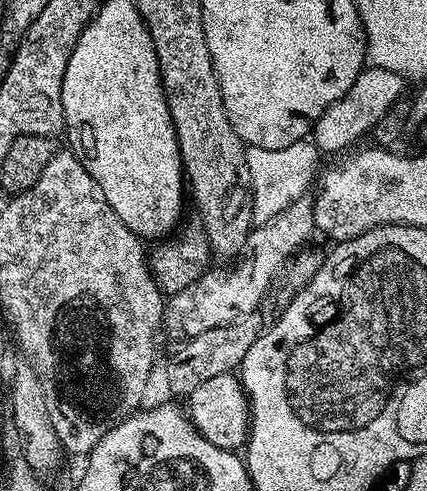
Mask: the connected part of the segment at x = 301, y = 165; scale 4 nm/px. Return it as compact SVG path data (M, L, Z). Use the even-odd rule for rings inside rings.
M302 139L288 148L256 148L247 146L246 159L252 172L252 196L254 197L255 225L267 223L272 216L279 215L288 204L305 197L308 186L315 181L314 174L320 159L320 151L313 141Z

